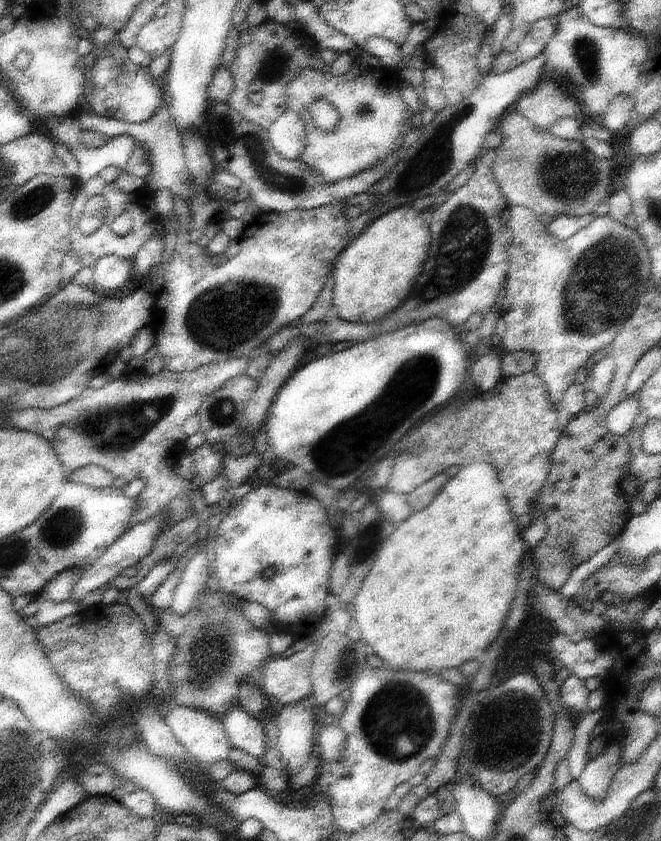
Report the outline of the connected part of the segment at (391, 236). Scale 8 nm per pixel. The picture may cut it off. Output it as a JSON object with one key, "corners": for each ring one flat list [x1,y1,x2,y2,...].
{"corners":[[399,206,387,214,381,214,377,220,369,222,365,226,365,232,351,240,351,244,337,256,333,262,333,276,335,276,335,288,333,288,333,304,339,312,339,316,345,322,353,324,379,324,383,322,391,312,395,312,405,298,409,296,415,280,419,278,419,272,423,268,423,262,429,254,431,244,431,232,421,214,413,210,413,206]]}

